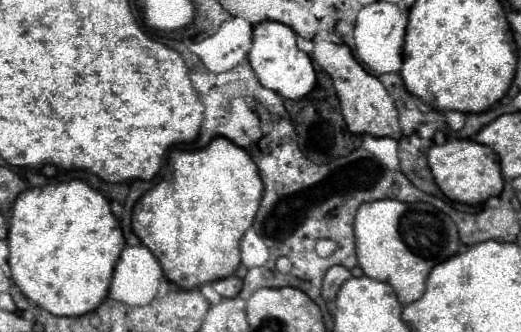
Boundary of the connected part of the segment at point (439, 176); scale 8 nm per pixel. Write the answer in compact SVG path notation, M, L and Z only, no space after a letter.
M448 140L446 144L430 146L428 164L438 188L454 202L462 204L484 204L488 198L498 196L504 188L504 178L500 174L500 162L490 146L478 144L474 140Z

